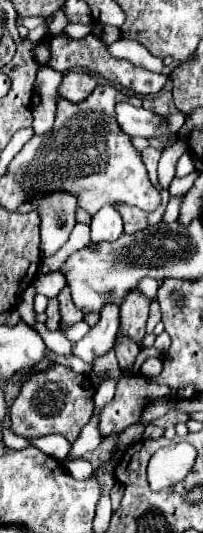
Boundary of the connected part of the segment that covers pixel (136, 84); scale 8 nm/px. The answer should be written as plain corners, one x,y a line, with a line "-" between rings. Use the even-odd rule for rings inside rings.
89,34
89,36
81,38
81,40
71,40
71,38
51,40
51,42
49,42
49,48
51,48
51,58
49,58
49,66
51,66
51,68
65,72
65,70
69,70
69,68
83,66
83,68
87,68
89,72
95,72
95,74
103,76
105,80
109,80
111,84
123,86
125,90
129,90
131,94
141,96
141,98
143,98
143,96
157,94
157,92
165,86
165,82
169,80
167,74
157,74
157,72
151,72
151,70
147,70
147,68
143,68
143,66
135,66
135,64
131,64
129,60
113,58
113,56
109,54
107,44
105,44
101,38
93,36
93,34

